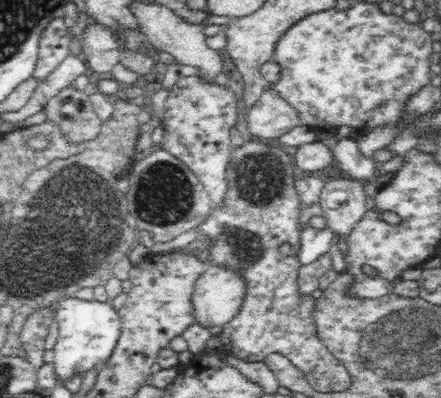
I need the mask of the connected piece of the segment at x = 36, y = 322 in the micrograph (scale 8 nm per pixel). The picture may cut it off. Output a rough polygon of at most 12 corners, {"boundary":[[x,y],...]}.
{"boundary":[[37,311],[23,329],[23,348],[36,372],[53,311]]}

